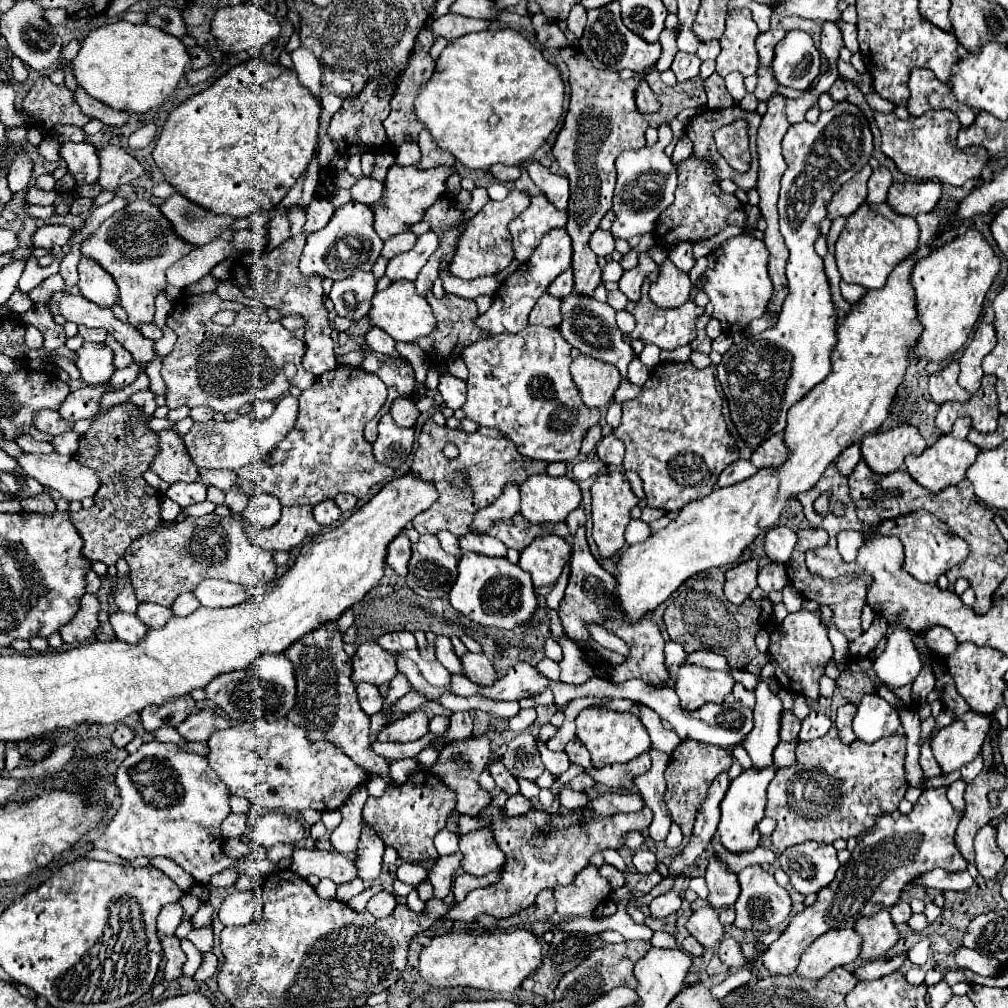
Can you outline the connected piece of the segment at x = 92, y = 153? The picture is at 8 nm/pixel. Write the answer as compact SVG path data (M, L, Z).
M66 141L60 145L60 157L66 161L66 169L68 169L68 173L74 175L78 185L96 183L96 179L98 179L98 155L90 143Z

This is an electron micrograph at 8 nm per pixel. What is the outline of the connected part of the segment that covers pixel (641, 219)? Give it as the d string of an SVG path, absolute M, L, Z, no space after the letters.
M662 125L658 129L658 141L654 147L642 147L638 151L624 151L616 159L616 171L618 171L618 181L614 189L614 207L612 211L616 213L616 219L612 223L612 235L630 239L634 235L644 235L650 233L656 225L656 219L660 213L672 205L674 201L674 191L676 191L676 167L672 165L672 159L664 153L666 145L672 141L672 131L670 125Z

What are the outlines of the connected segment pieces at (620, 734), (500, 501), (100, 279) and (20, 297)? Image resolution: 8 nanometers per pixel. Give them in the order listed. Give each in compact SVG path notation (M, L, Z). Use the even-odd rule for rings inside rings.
M586 707L578 713L576 739L590 751L594 769L602 769L612 763L628 763L650 749L648 731L634 713L616 713L606 707Z
M510 481L508 485L504 485L502 495L490 507L484 507L484 509L480 509L480 513L476 513L470 531L486 533L488 525L492 525L492 521L514 517L518 513L518 509L520 509L520 485L516 481Z
M82 257L78 265L78 273L80 273L78 287L86 299L94 301L100 307L112 307L114 303L118 303L116 281L108 271L100 267L98 261L92 261L90 257Z
M14 291L12 297L6 301L6 307L12 311L12 313L24 313L28 309L32 309L32 301L26 293L20 293L20 291Z

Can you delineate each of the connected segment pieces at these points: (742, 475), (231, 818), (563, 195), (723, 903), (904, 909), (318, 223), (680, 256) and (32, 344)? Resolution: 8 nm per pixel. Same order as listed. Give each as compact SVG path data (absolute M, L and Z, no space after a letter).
M734 461L730 463L718 477L716 481L716 487L728 487L728 485L734 485L734 483L740 483L752 475L756 475L758 469L750 463L750 461Z
M230 813L224 823L222 823L222 837L232 839L232 837L242 837L246 831L246 815L234 815Z
M532 161L524 167L530 175L530 179L538 185L538 189L542 193L546 193L548 201L556 207L556 209L566 209L568 207L568 179L566 177L558 177L554 173L550 173L546 167L542 167L538 161Z
M710 857L708 871L706 871L706 883L710 889L708 903L714 909L726 909L736 903L736 897L740 895L740 883L736 881L736 875L722 865L716 857Z
M896 903L892 909L890 909L890 915L892 915L892 921L896 923L896 925L900 925L900 923L906 923L908 919L910 919L910 915L912 915L912 911L910 911L910 907L906 905L906 903Z
M312 199L306 209L306 223L302 227L304 233L312 233L324 227L330 221L332 213L334 213L334 207L328 199Z
M680 243L676 249L672 249L670 253L670 261L680 267L684 273L690 273L694 267L694 255L692 255L692 243Z
M28 325L28 327L26 327L26 347L28 347L28 349L38 349L38 347L42 347L42 343L44 343L42 333L40 333L36 327Z

